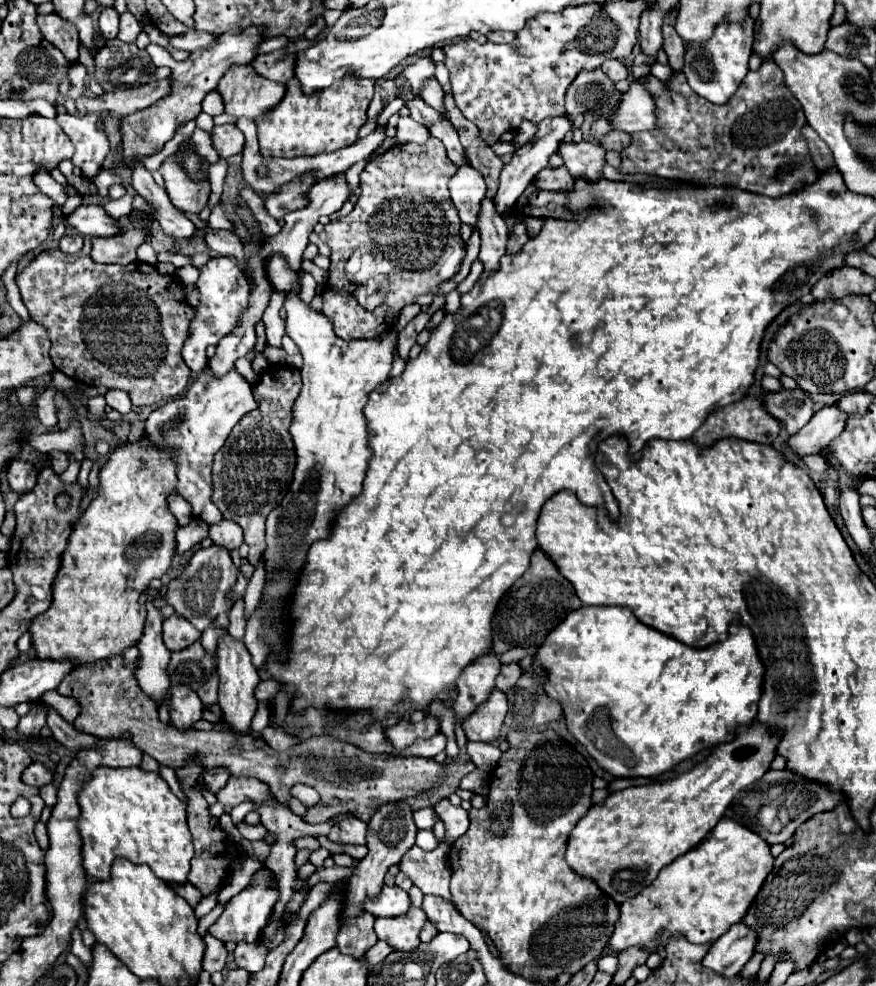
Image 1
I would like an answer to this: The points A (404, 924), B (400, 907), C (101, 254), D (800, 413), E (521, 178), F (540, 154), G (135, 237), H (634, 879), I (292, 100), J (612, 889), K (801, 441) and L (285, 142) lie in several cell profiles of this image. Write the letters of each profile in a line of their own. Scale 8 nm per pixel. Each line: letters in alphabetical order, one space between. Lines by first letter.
A
B
C G
D
E F
H J
I L
K

